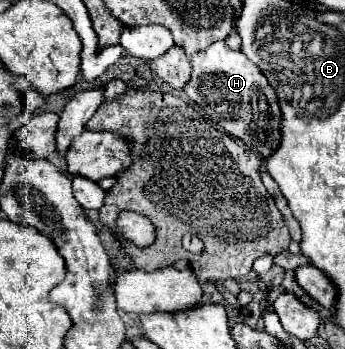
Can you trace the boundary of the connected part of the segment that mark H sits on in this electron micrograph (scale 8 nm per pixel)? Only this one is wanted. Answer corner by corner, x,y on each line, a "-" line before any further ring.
224,40
214,42
206,50
192,58
192,78
184,86
186,96
202,110
202,114
218,124
226,134
244,142
248,150
258,154
262,160
274,152
280,144
280,122
282,110
278,96
268,84
260,68
246,58
246,54
228,48

